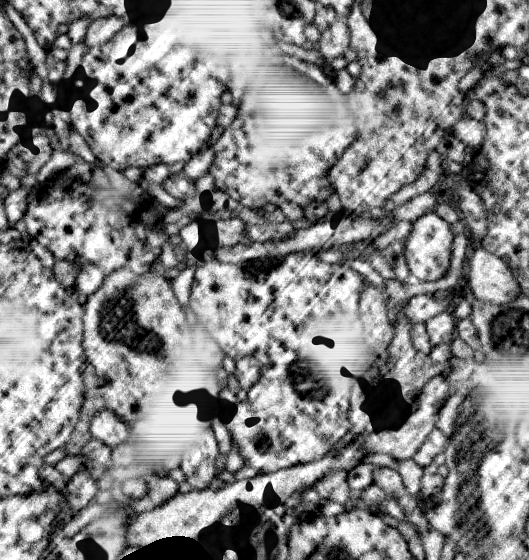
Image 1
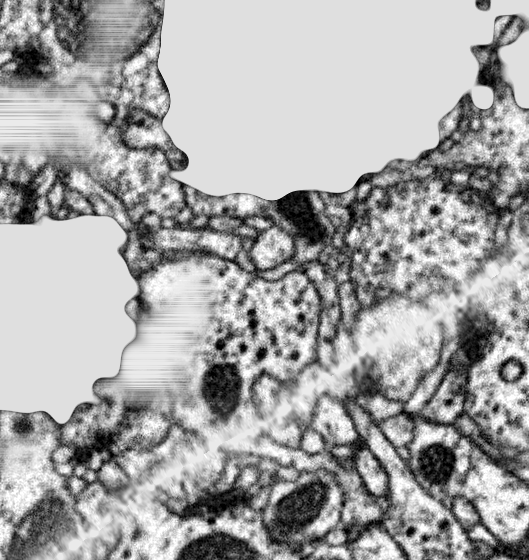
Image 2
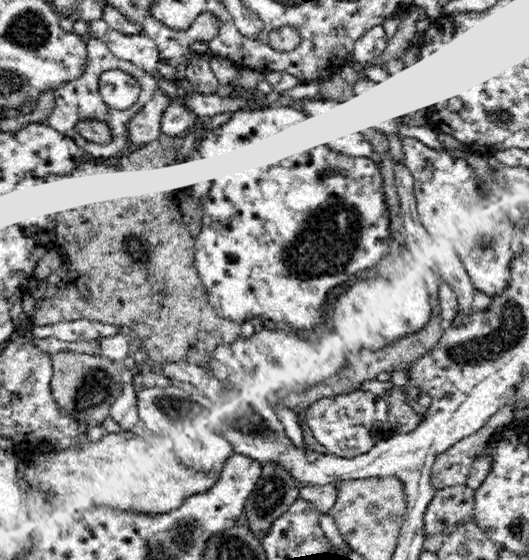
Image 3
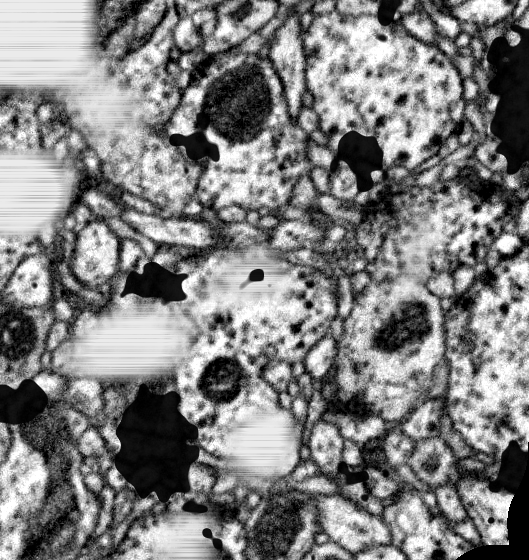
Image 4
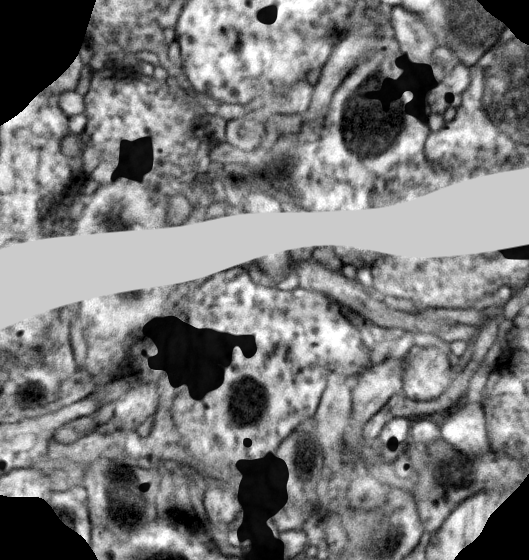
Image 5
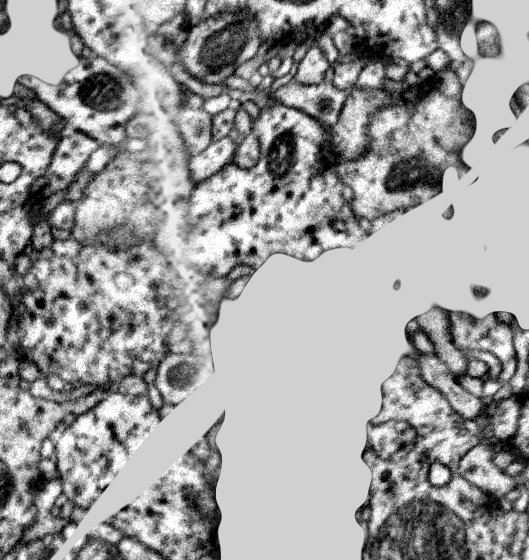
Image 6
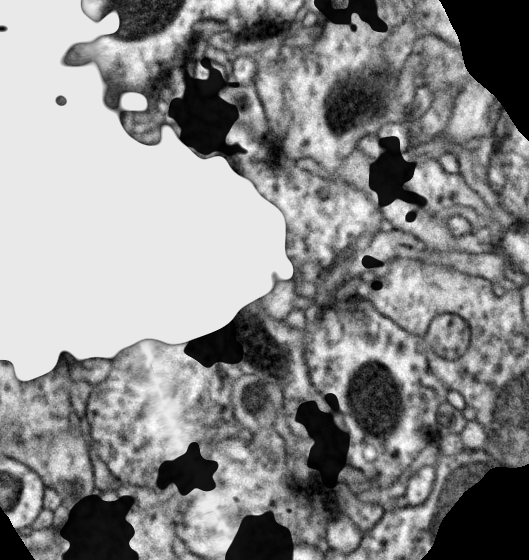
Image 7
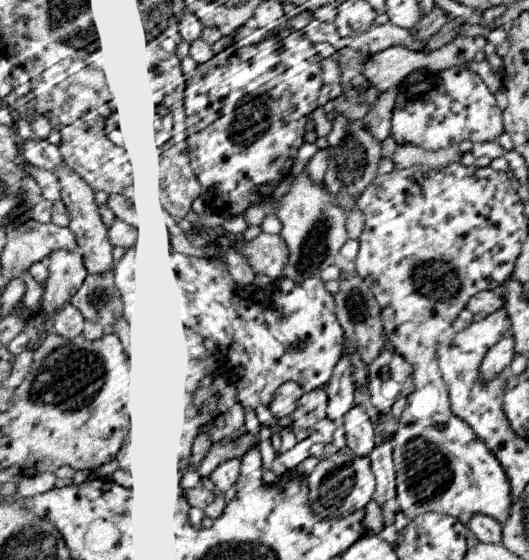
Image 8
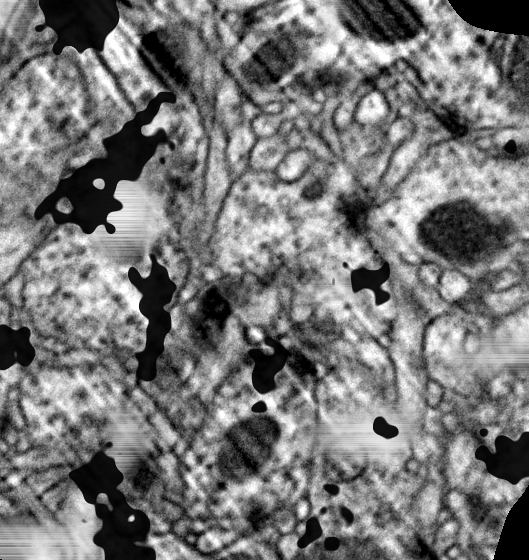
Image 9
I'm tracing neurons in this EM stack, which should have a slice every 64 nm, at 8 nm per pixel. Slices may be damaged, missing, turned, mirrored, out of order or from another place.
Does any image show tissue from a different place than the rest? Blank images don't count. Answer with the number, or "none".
3

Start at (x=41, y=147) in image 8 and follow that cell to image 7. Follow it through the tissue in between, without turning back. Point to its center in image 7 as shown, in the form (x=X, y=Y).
(x=491, y=266)

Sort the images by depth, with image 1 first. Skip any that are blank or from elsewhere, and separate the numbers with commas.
1, 4, 5, 2, 6, 7, 9, 8

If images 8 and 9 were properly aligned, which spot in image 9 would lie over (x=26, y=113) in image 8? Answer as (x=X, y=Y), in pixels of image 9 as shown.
(x=432, y=498)

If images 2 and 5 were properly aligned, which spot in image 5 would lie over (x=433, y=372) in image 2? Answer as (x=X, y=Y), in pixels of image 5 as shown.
(x=80, y=318)

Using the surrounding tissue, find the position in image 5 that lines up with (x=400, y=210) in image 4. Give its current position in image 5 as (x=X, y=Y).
(x=181, y=128)

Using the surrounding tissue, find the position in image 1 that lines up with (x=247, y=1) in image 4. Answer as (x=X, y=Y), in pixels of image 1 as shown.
(x=281, y=1)

